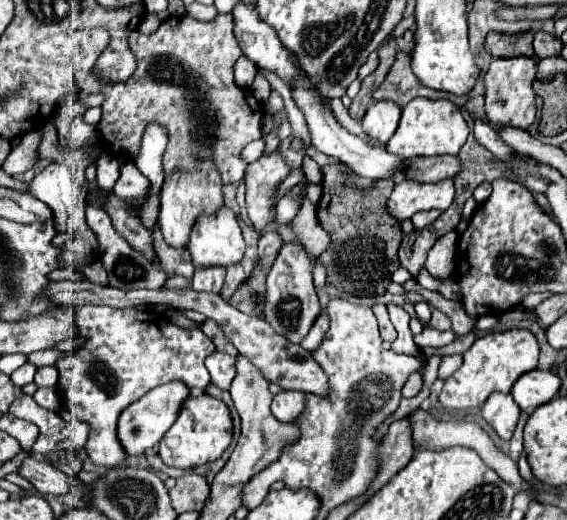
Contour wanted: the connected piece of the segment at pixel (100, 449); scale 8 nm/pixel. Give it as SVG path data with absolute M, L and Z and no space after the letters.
M76 307L76 329L78 335L88 341L74 355L68 355L56 363L60 373L58 389L64 395L60 415L66 421L68 415L72 415L72 419L90 423L86 451L96 465L106 469L122 467L128 455L116 431L120 413L150 389L172 379L184 381L190 389L204 389L210 383L204 359L214 353L216 347L200 329L182 329L170 323L162 313L136 311L134 307Z

